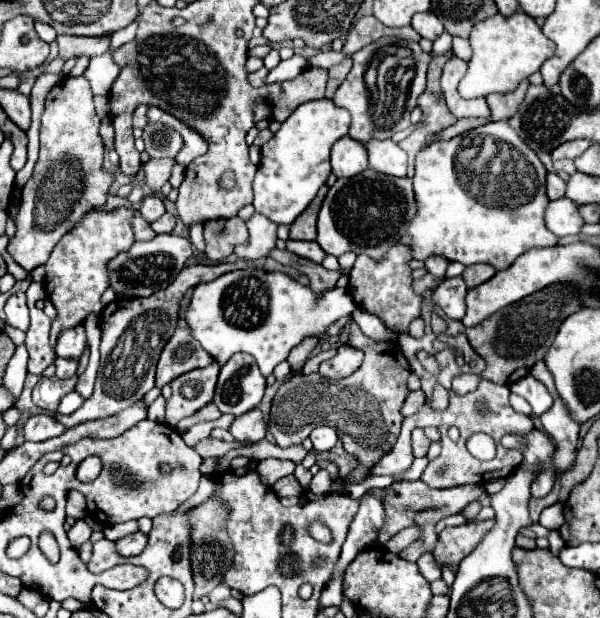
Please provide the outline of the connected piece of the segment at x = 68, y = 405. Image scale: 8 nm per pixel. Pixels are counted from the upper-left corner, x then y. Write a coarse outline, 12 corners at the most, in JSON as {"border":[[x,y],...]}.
{"border":[[74,391],[68,393],[56,413],[70,415],[74,413],[84,399],[80,399]]}

